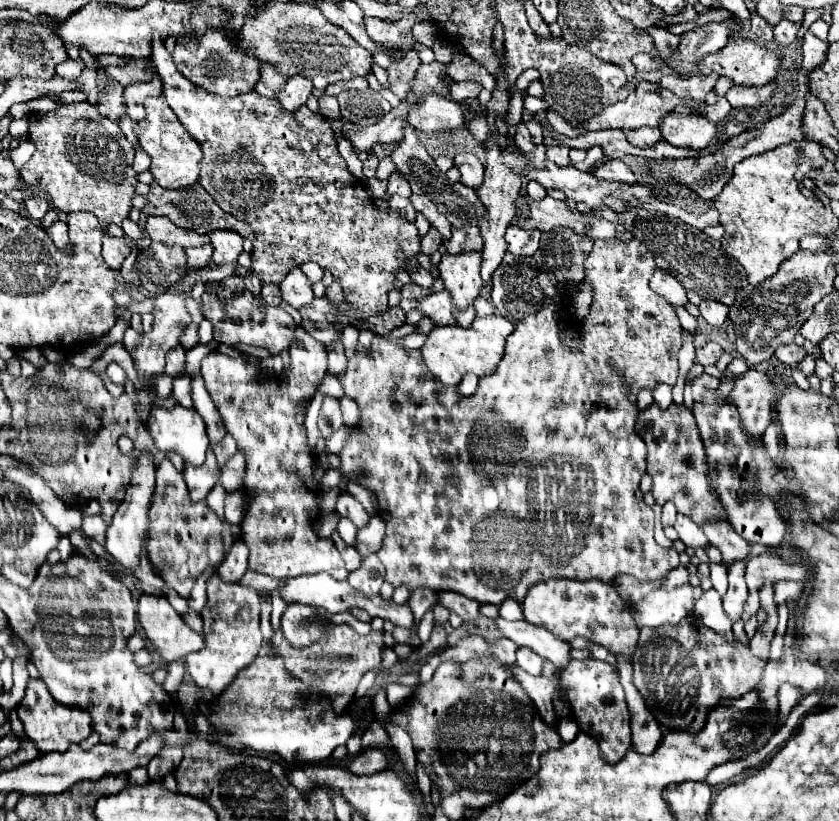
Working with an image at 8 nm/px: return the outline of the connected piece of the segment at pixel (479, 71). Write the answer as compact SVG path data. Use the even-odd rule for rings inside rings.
M455 55L447 67L447 75L453 79L453 81L479 81L485 89L493 91L495 89L495 79L489 77L487 69L473 61L471 57L465 57L465 55Z

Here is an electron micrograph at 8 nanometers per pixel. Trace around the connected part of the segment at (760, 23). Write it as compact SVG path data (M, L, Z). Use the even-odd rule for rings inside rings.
M753 13L751 15L751 31L757 33L763 45L769 45L773 41L773 25L769 25L761 15Z

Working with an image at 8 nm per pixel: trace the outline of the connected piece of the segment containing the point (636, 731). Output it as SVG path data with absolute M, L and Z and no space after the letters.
M619 661L621 667L621 685L625 689L627 695L627 705L629 705L629 713L631 713L631 735L633 735L633 751L641 753L641 755L649 755L657 749L663 733L659 723L655 721L653 713L649 713L643 697L639 695L639 691L635 689L633 681L631 681L631 665L627 665L625 661Z

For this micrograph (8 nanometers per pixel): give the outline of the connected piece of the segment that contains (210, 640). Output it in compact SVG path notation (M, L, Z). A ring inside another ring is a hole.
M219 575L207 581L207 603L201 609L205 647L185 659L189 677L199 687L207 687L213 695L221 695L235 675L253 663L263 643L259 629L259 607L261 603L255 589L239 583L225 583Z

